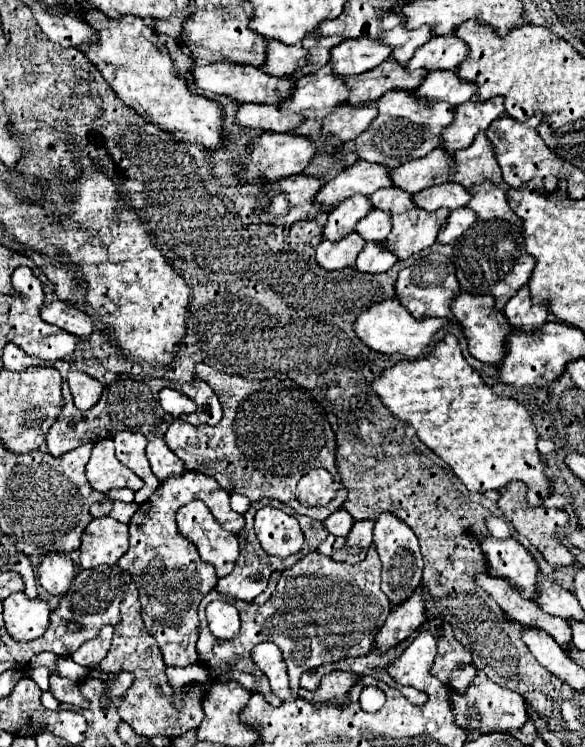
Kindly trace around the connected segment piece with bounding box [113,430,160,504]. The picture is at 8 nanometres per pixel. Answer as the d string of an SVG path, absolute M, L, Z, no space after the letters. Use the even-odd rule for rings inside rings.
M125 430L125 432L119 432L113 440L117 448L117 460L123 462L127 468L131 468L143 480L143 488L135 492L135 502L143 504L160 484L157 476L151 472L149 460L145 456L147 438L139 432Z

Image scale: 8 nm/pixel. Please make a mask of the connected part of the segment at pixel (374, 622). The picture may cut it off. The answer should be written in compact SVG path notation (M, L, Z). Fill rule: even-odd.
M373 546L367 558L355 566L335 562L319 552L311 552L289 570L283 570L277 582L277 592L263 606L257 606L253 602L241 602L237 598L229 598L219 594L217 590L211 590L203 598L203 604L199 604L199 620L201 620L201 634L197 640L199 662L209 670L211 680L215 682L233 680L251 694L259 692L265 696L269 704L279 706L283 700L273 696L267 678L251 662L251 650L259 642L273 642L279 646L287 664L289 688L293 694L299 692L299 678L305 670L313 670L317 666L341 658L365 656L367 652L371 652L373 640L391 612L391 604L387 604L387 596L383 596L379 588L381 582L379 566L381 560ZM213 600L225 600L237 606L239 610L241 630L229 640L219 640L213 634L207 634L205 606Z

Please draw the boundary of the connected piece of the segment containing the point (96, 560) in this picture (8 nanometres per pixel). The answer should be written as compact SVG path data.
M115 518L91 520L81 536L81 566L95 568L99 564L115 564L129 548L127 524Z

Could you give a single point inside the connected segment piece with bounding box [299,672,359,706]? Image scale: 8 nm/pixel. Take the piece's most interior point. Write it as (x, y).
(336, 688)

